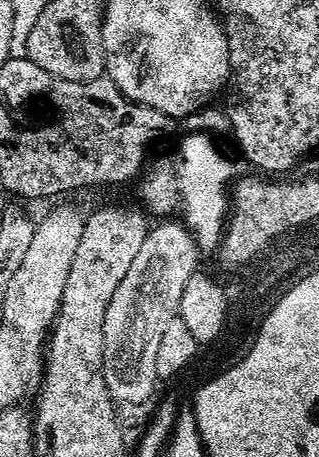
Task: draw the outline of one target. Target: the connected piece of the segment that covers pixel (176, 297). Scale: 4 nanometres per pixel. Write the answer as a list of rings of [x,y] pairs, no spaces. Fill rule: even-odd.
[[[169,218],[150,227],[139,255],[131,262],[127,274],[123,274],[123,282],[115,286],[107,306],[103,322],[103,375],[107,390],[120,403],[122,400],[125,404],[141,404],[154,399],[153,391],[159,387],[155,358],[163,330],[167,330],[167,322],[178,319],[187,278],[198,271],[196,242],[183,223],[173,220],[176,219]]]

